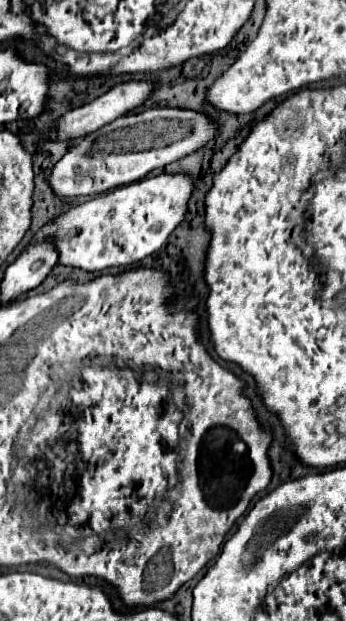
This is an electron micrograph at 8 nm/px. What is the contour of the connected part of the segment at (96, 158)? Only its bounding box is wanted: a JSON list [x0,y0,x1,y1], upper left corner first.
[49,109,215,197]

